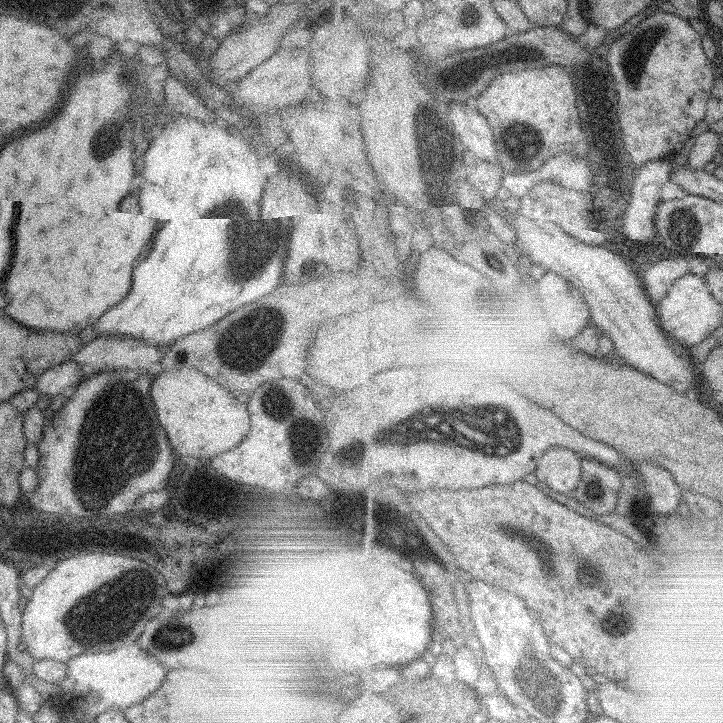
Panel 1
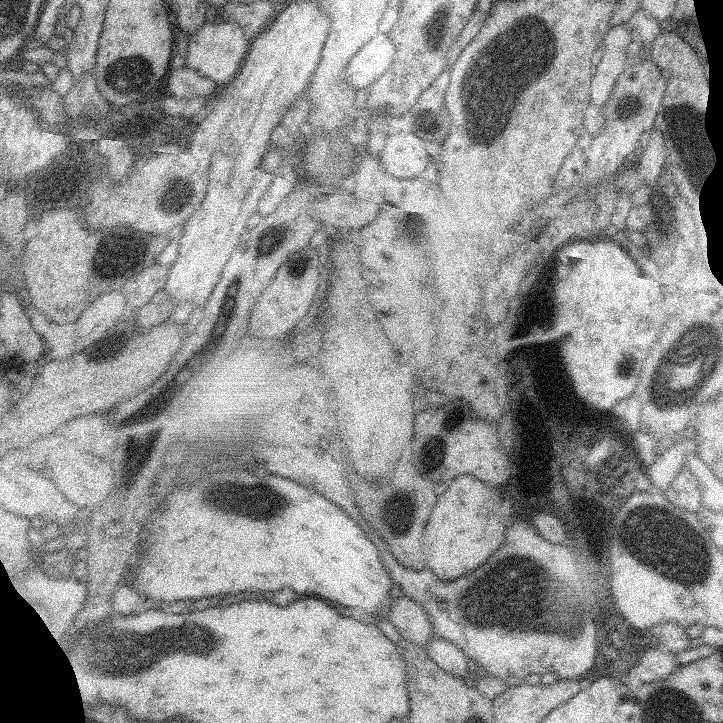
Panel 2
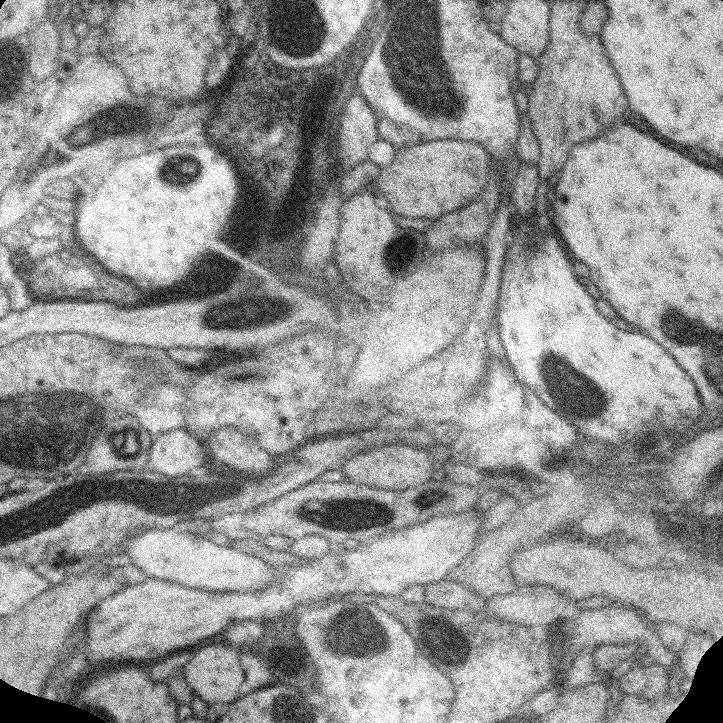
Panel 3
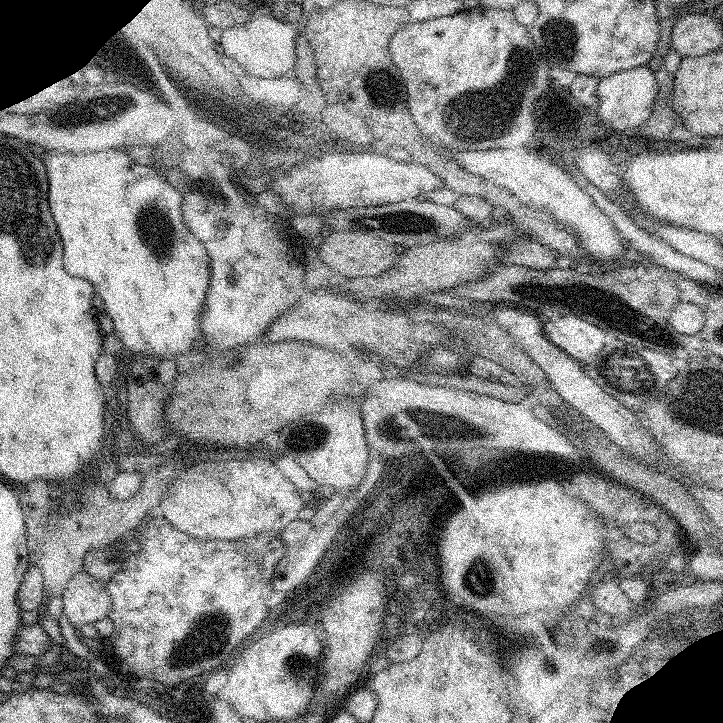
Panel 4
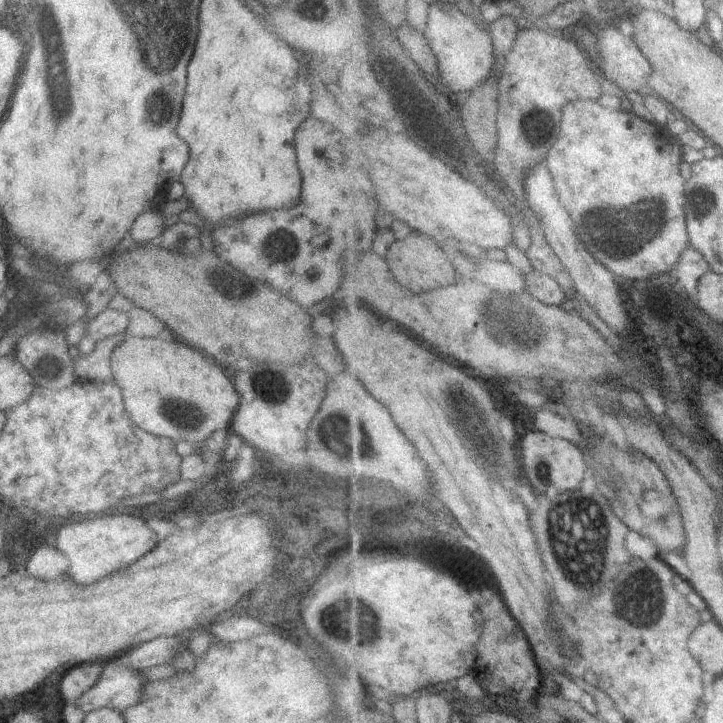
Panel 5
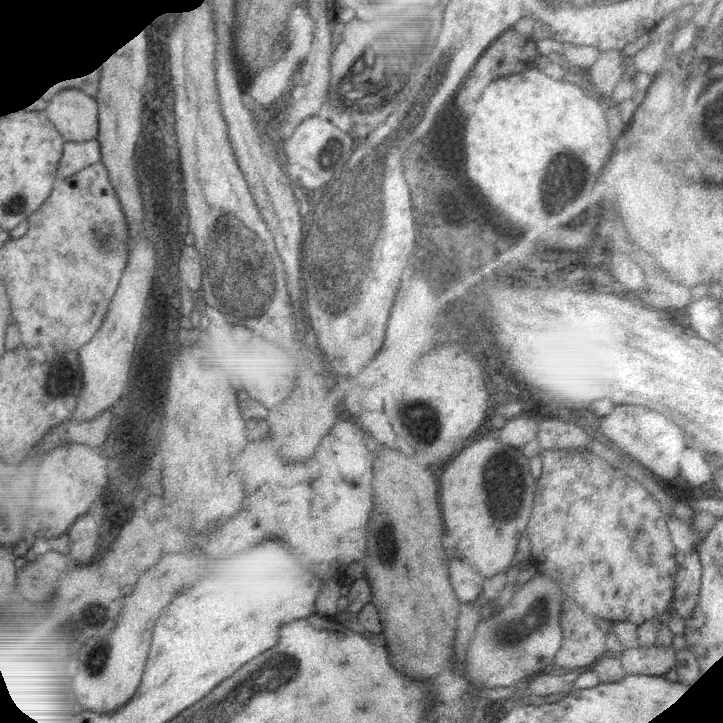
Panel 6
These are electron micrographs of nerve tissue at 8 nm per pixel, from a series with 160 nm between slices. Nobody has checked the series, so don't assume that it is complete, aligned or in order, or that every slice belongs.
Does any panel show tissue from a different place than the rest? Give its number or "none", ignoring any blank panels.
none

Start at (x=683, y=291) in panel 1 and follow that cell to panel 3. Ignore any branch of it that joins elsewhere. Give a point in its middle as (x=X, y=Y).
(x=211, y=672)

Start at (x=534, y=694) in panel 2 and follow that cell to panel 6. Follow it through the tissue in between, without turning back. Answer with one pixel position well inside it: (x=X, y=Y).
(x=584, y=642)

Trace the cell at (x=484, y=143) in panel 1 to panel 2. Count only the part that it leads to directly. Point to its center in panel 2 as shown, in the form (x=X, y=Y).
(x=99, y=315)

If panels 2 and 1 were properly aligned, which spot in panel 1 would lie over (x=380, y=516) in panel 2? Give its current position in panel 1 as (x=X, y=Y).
(x=228, y=332)

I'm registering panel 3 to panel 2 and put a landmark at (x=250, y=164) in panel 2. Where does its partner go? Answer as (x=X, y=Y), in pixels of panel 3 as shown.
(x=285, y=559)

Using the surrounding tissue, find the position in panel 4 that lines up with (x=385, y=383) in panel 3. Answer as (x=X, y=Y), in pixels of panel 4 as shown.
(x=351, y=329)

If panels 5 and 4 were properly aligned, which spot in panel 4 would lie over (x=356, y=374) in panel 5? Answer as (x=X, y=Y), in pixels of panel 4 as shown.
(x=367, y=369)

